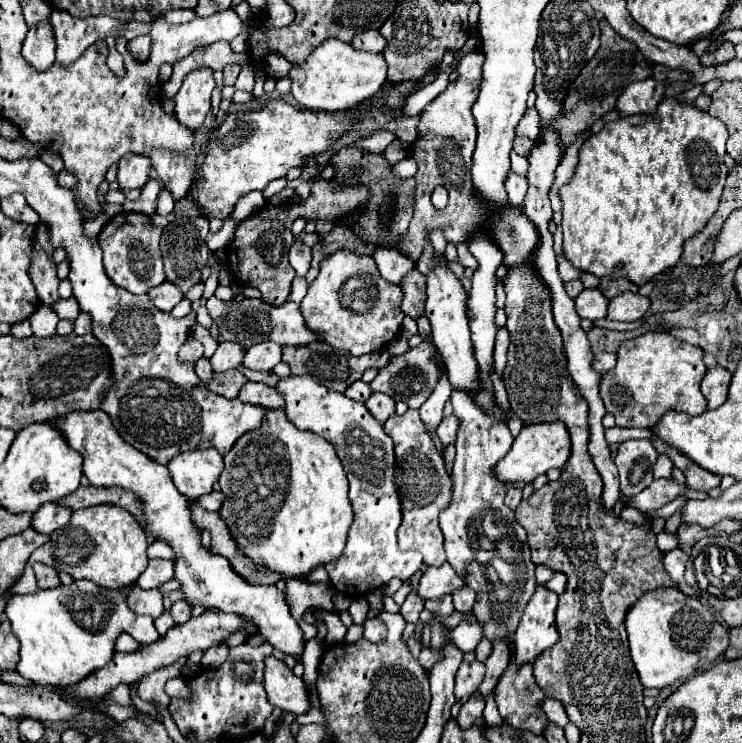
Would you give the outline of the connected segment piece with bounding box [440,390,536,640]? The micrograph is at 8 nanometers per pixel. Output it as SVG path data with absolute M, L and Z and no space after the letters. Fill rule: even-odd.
M454 390L450 400L454 404L454 414L460 418L460 430L456 440L456 462L452 468L452 502L440 512L448 562L458 572L468 572L466 584L476 592L472 614L484 624L484 636L488 636L488 640L494 640L496 636L512 638L520 616L536 590L536 566L532 564L524 530L516 524L514 512L504 504L506 484L494 478L494 466L506 456L514 438L508 426L478 408L470 394ZM494 558L502 558L506 564L514 566L510 582L502 582L492 570L488 570L488 564L492 564Z

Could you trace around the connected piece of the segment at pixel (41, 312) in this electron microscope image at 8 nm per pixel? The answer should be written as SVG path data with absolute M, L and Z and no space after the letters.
M38 306L36 312L30 316L33 335L40 338L52 337L56 334L58 314L50 306Z

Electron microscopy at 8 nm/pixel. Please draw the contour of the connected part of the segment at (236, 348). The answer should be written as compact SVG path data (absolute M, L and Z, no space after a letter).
M222 342L218 346L218 350L216 350L216 354L210 358L212 370L214 372L226 372L230 368L238 368L238 366L242 366L244 354L246 354L246 350L240 344L236 344L236 342Z

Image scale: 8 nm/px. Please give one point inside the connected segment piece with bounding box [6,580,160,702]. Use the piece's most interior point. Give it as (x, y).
(66, 633)

